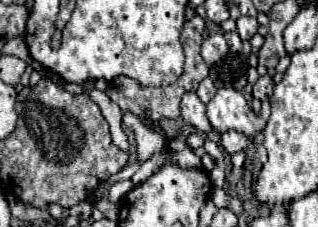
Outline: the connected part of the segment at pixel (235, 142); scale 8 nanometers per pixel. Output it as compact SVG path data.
M227 130L227 132L221 134L221 144L223 144L223 148L225 148L227 154L235 154L235 152L247 150L247 146L251 144L251 138L247 138L247 136L241 134L241 132Z

